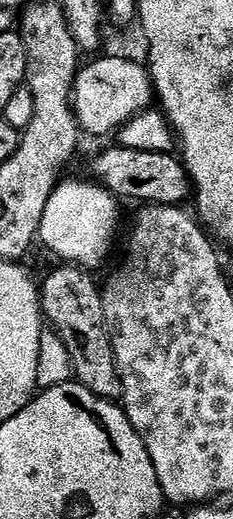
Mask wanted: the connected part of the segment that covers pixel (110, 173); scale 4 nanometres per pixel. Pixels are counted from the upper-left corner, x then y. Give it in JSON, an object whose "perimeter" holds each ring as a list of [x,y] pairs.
{"perimeter":[[[118,144],[99,154],[91,162],[90,177],[120,200],[132,198],[138,204],[179,206],[193,194],[187,168],[174,153],[137,152]]]}

